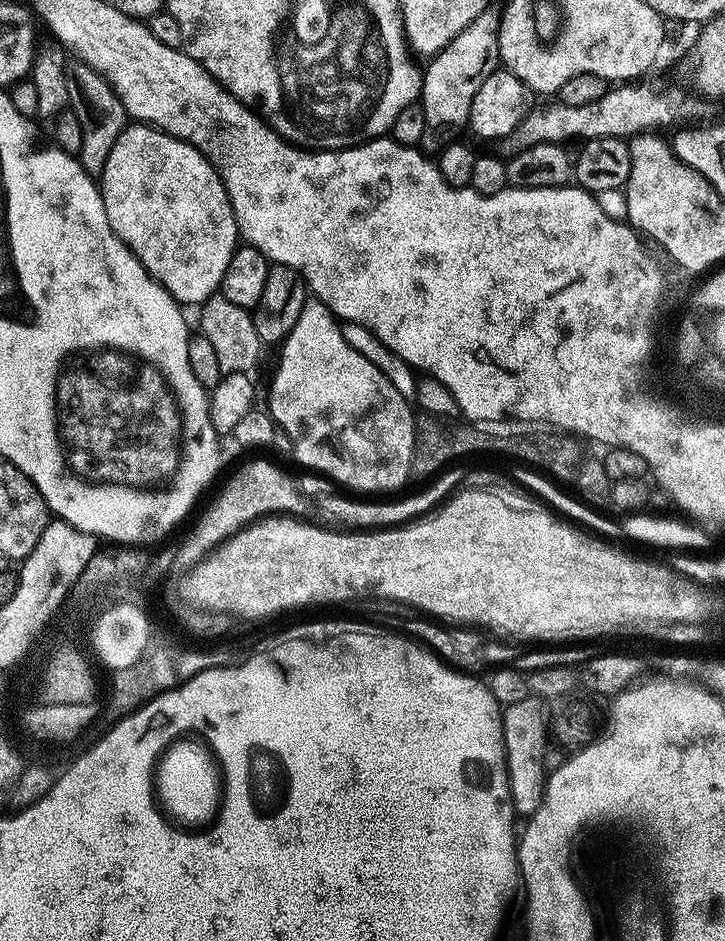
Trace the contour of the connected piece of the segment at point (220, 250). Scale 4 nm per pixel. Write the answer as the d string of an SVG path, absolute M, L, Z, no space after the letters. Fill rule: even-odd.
M129 123L122 130L122 134L118 134L118 142L114 142L114 150L110 150L110 158L106 158L106 166L98 177L98 187L102 194L102 202L106 206L106 218L110 218L110 226L114 230L114 234L118 234L118 238L122 238L124 245L142 262L144 269L176 299L177 304L199 306L219 293L222 274L226 274L226 266L230 266L230 258L236 252L240 231L236 225L234 210L230 206L230 198L226 194L226 186L222 182L222 178L216 173L216 167L197 148L174 138L168 132L153 128L151 124Z

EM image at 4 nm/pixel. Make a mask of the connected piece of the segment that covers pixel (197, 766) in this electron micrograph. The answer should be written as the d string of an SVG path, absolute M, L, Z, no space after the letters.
M182 738L169 745L160 757L154 773L154 790L163 813L173 821L178 820L176 822L183 829L207 827L219 813L222 799L219 765L203 743L192 738Z

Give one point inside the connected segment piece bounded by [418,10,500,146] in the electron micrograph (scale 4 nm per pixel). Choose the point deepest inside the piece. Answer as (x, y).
(447, 88)

